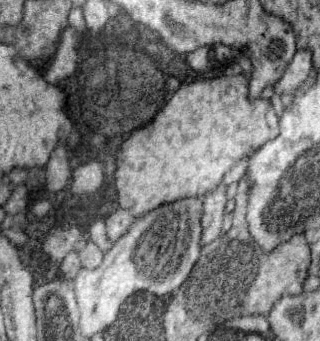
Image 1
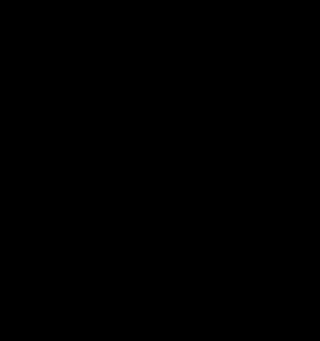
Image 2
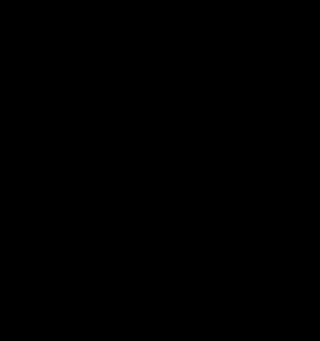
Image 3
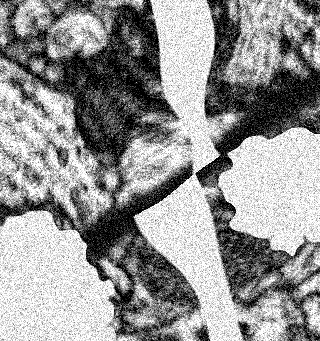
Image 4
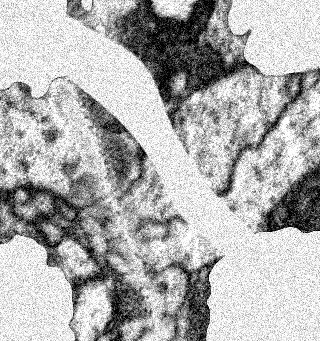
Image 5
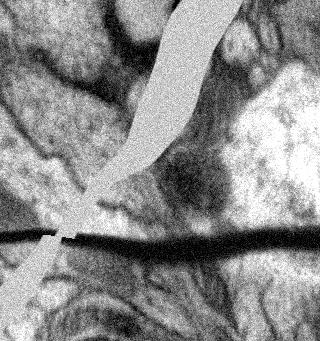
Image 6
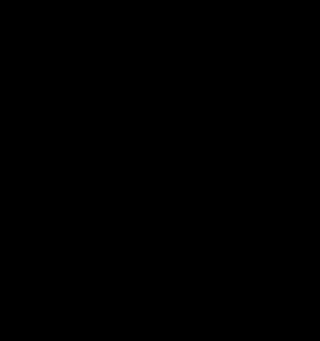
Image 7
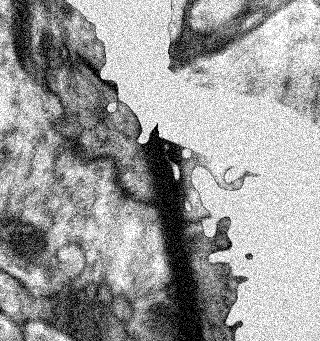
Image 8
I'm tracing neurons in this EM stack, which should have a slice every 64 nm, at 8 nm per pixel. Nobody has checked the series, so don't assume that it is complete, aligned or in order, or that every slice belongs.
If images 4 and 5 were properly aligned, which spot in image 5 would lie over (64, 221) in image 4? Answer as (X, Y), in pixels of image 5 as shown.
(50, 195)

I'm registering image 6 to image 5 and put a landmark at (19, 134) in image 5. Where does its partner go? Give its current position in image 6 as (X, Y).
(297, 170)

